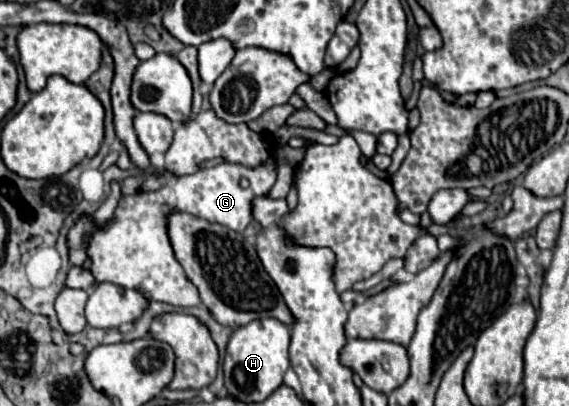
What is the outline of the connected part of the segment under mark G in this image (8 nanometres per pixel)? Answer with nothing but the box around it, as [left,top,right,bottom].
[67,157,277,307]

